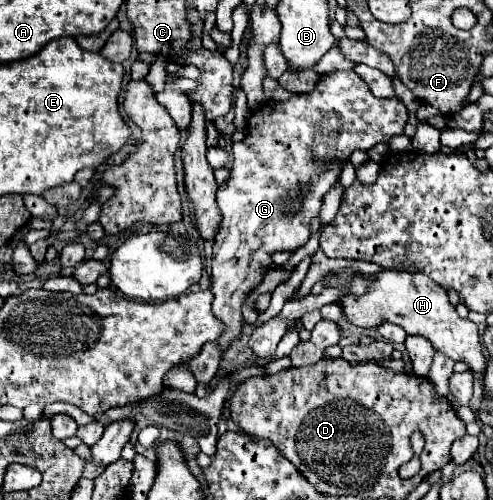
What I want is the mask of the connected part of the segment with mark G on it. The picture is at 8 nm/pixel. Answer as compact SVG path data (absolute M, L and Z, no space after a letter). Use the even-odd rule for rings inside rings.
M337 71L337 73L321 75L319 81L317 81L317 85L315 85L315 89L309 91L307 95L293 95L293 97L289 97L287 101L279 101L279 103L277 103L277 101L267 101L263 107L259 107L259 109L255 109L255 111L251 113L249 123L247 123L247 127L249 127L247 139L241 141L241 143L237 143L237 145L233 145L231 177L229 177L229 181L217 191L217 205L219 205L219 209L221 209L223 221L221 221L221 225L219 225L219 231L217 231L217 235L215 235L215 243L213 243L211 291L213 291L213 295L215 295L215 299L213 299L213 313L215 313L217 319L221 319L221 321L225 323L227 329L223 331L223 335L221 335L217 341L207 343L207 345L203 347L203 351L201 351L197 357L193 357L193 359L187 361L187 365L191 367L191 371L193 371L193 375L195 375L195 379L197 379L199 383L205 383L205 385L207 385L207 383L215 377L215 373L217 373L217 369L219 369L219 361L221 361L223 351L241 335L241 327L243 327L243 325L241 325L241 321L243 321L243 317L241 317L241 307L243 307L245 297L249 295L249 291L251 291L253 287L257 287L259 281L263 279L265 267L271 265L271 253L275 253L275 251L289 251L289 253L293 253L295 249L299 249L301 245L307 243L307 239L309 239L309 235L311 235L311 217L315 217L315 215L319 213L323 195L329 191L329 187L333 185L333 181L339 177L341 167L343 167L343 163L349 159L349 155L351 155L355 149L367 151L367 149L371 149L371 147L377 145L377 143L389 143L389 139L391 139L393 135L403 133L403 127L405 127L405 123L407 123L407 115L409 115L409 113L407 113L405 105L401 103L401 99L379 99L379 97L375 97L375 95L369 91L369 87L365 87L365 83L361 81L361 77L359 77L357 73L347 73L347 71Z

